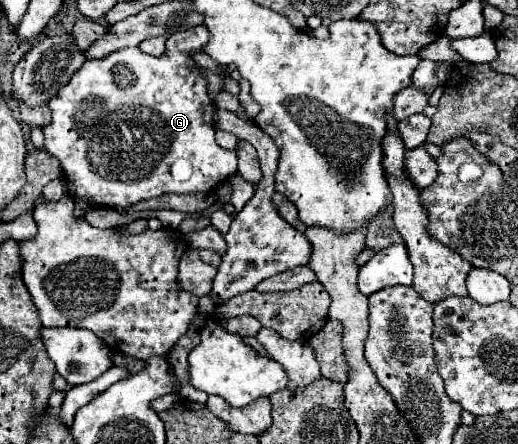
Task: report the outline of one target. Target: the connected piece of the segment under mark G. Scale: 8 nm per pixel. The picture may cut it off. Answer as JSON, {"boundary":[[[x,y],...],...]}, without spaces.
{"boundary":[[[193,26],[189,30],[171,34],[167,38],[167,48],[165,54],[161,56],[149,56],[143,54],[139,48],[123,48],[117,50],[113,54],[109,54],[107,58],[101,60],[87,60],[69,80],[67,86],[63,86],[57,96],[49,102],[51,108],[51,124],[45,126],[43,134],[45,134],[45,150],[49,150],[49,154],[53,154],[59,162],[61,162],[61,170],[63,170],[63,178],[67,182],[69,194],[73,200],[85,200],[89,202],[89,206],[93,208],[127,208],[129,204],[141,202],[141,200],[149,200],[161,194],[207,194],[213,188],[217,188],[221,182],[225,182],[229,176],[233,176],[237,172],[237,150],[225,150],[221,146],[217,146],[215,140],[215,132],[213,132],[213,124],[205,120],[205,112],[211,106],[211,98],[207,92],[207,78],[201,72],[201,68],[197,66],[197,62],[193,62],[193,52],[203,52],[205,44],[209,42],[209,28],[207,26]]]}

